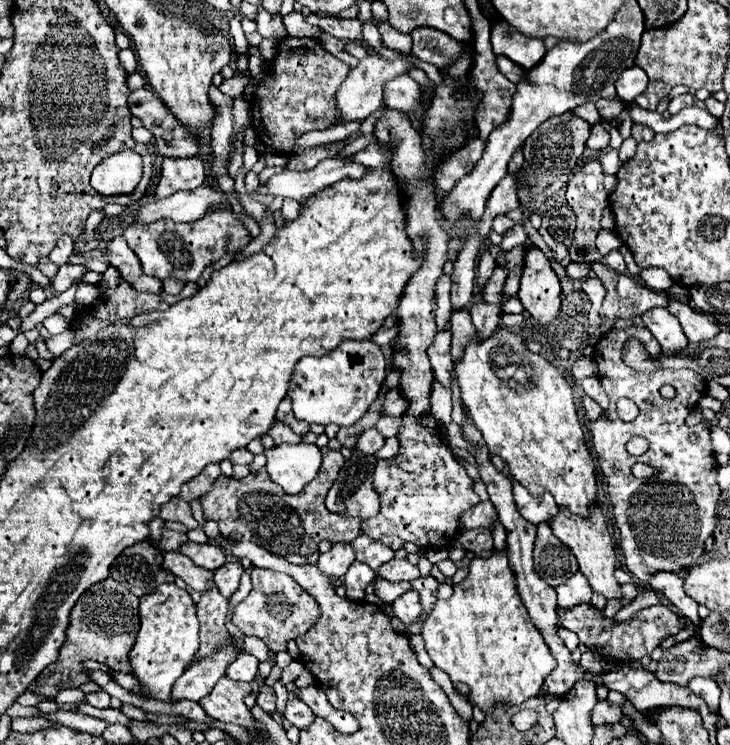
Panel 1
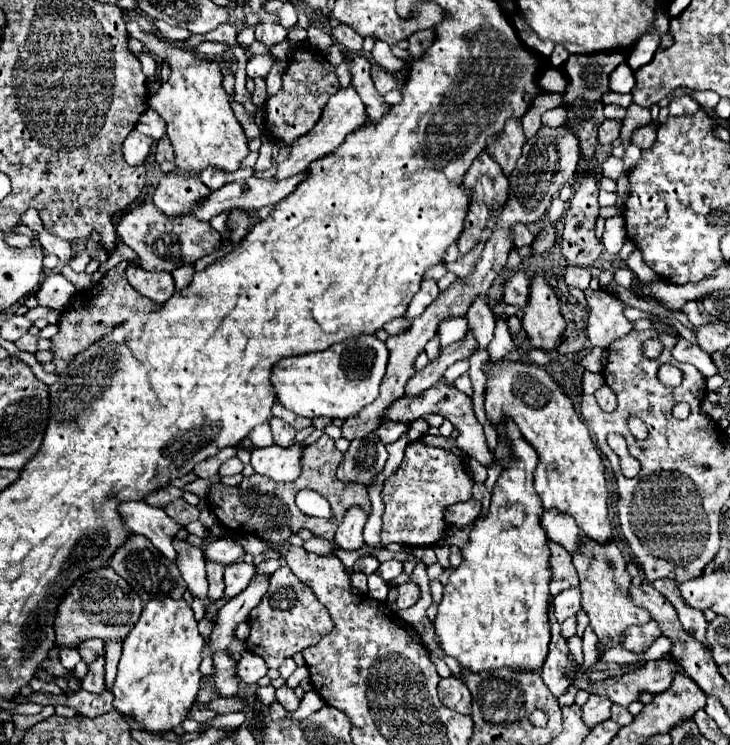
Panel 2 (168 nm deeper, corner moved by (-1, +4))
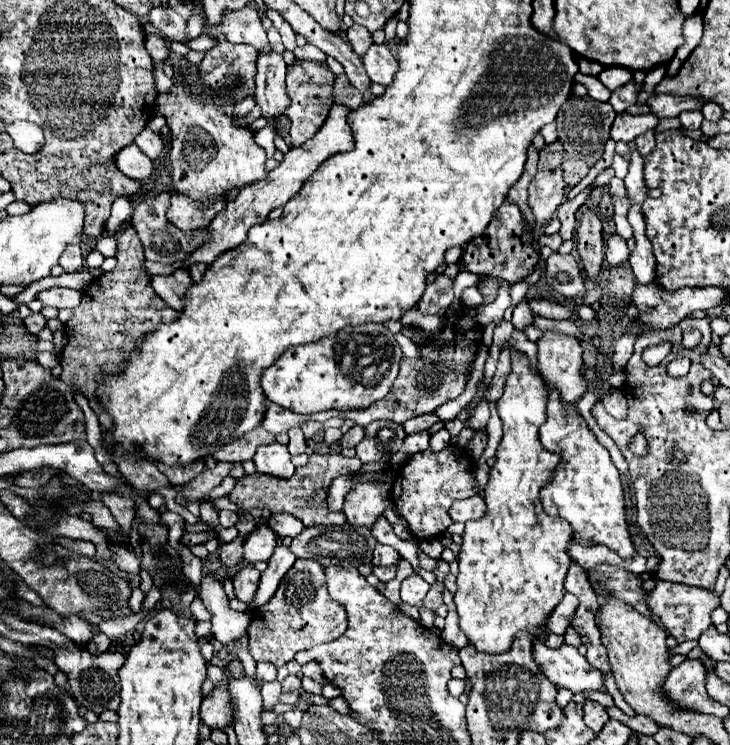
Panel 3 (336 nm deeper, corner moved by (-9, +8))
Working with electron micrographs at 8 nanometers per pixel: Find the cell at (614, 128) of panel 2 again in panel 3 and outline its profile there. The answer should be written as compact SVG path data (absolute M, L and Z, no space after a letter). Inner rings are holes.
M618 114L614 124L612 124L612 130L610 130L610 138L614 142L622 140L622 142L632 142L636 136L644 134L646 130L652 130L656 128L658 124L658 118L654 114L642 114L642 116L632 116L632 114Z

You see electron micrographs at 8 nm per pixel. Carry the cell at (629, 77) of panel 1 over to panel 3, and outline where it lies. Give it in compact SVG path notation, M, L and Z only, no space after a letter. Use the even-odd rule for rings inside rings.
M604 68L602 74L598 76L598 80L610 90L614 92L616 88L624 86L628 80L632 80L632 72L628 72L626 68Z

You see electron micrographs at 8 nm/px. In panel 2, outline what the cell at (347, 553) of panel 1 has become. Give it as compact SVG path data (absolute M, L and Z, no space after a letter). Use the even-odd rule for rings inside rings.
M350 508L344 522L340 524L340 528L336 530L334 542L348 552L354 552L358 548L364 546L364 538L362 538L362 528L366 524L366 514L360 508Z

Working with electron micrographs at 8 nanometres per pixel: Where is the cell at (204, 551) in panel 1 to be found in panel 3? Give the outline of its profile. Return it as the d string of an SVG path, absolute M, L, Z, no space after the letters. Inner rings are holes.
M268 524L258 526L244 542L244 560L246 562L270 560L276 548L276 542L278 542L278 534Z

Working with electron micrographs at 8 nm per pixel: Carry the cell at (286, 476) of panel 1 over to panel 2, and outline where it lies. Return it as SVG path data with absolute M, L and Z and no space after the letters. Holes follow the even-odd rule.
M296 442L288 448L272 444L252 452L252 466L256 474L264 474L276 482L294 482L302 472L304 444Z

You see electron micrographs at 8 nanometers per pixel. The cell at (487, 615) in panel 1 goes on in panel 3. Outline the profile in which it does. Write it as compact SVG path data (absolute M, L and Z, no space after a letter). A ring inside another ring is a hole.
M512 356L512 370L504 382L504 394L496 402L496 412L502 420L504 436L500 446L496 448L496 464L490 470L488 484L484 488L484 502L486 514L476 520L468 522L464 528L464 542L458 554L458 592L454 594L454 602L460 616L460 628L468 636L468 640L476 646L478 652L500 654L506 652L512 644L512 638L520 630L530 632L544 632L544 620L552 614L552 608L560 604L564 598L564 578L572 558L568 556L568 544L572 542L572 528L564 524L564 520L552 520L542 508L540 490L552 480L554 470L560 462L560 454L548 452L540 444L538 430L546 420L546 404L548 404L548 390L538 374L532 368L526 356Z

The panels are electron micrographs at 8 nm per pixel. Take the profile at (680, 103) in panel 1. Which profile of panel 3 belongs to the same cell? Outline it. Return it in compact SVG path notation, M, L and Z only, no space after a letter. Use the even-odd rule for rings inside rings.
M692 110L692 112L682 112L680 116L680 122L682 122L682 126L688 130L688 132L694 132L694 130L700 130L700 124L702 124L702 120L704 120L704 116L702 116L702 112L700 110Z

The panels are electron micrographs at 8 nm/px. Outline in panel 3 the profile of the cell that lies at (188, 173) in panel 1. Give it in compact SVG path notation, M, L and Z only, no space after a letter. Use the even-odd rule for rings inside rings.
M174 192L166 218L176 228L180 228L186 236L192 236L196 230L208 226L212 216L224 210L224 204L226 204L224 200L214 200L212 204L208 204L206 210L200 210L200 204L196 204L194 200L188 200L188 196L176 196Z

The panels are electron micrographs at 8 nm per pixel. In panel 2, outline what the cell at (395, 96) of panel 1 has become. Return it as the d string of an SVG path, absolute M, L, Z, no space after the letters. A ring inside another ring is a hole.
M376 64L372 66L372 80L374 80L376 90L378 90L380 94L388 94L388 92L394 90L396 84L398 84L398 80L396 80L396 76L394 76L392 72L388 72L388 70L384 70L384 68L376 66Z

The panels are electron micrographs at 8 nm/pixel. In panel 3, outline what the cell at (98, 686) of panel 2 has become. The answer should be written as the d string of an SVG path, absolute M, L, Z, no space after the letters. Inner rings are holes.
M98 632L98 634L92 638L92 642L88 644L88 650L90 650L92 654L100 654L100 652L104 652L104 650L110 650L110 646L112 646L112 640L110 640L106 634Z

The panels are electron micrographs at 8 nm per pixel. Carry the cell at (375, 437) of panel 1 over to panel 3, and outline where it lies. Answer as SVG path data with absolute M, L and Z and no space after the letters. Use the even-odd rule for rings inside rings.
M432 412L432 414L424 414L424 416L416 416L408 422L404 422L404 428L406 428L406 434L414 434L414 432L422 432L422 430L428 430L432 424L440 422L440 418Z

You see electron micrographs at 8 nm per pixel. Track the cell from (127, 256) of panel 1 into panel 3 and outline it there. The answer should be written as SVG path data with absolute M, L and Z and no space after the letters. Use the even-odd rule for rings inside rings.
M180 268L170 276L152 276L152 288L158 292L158 296L170 304L170 308L182 312L184 310L184 294L192 286L190 272Z

